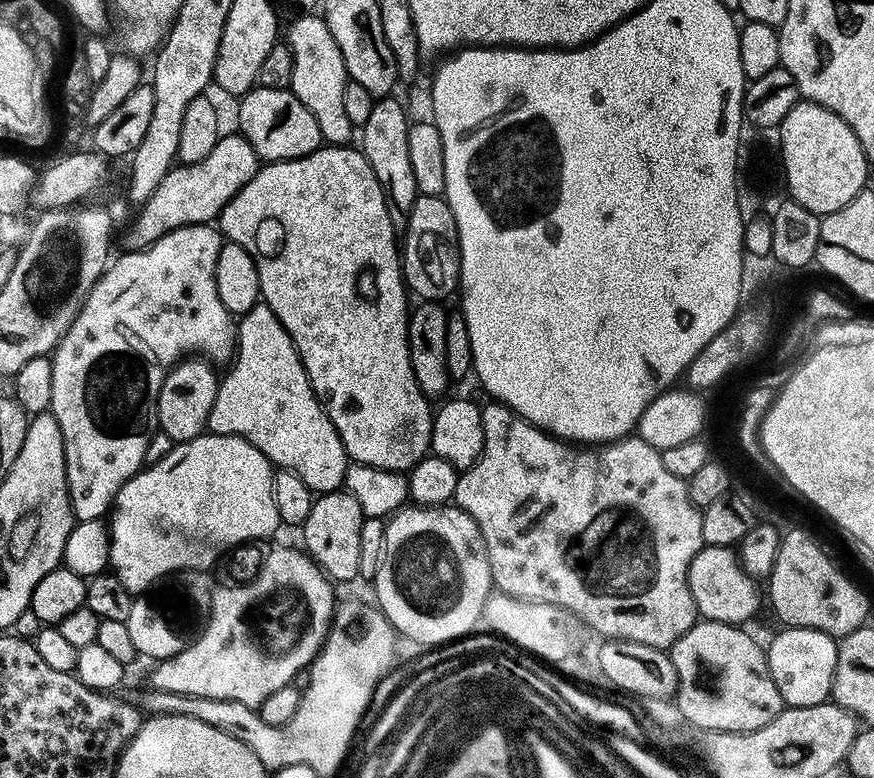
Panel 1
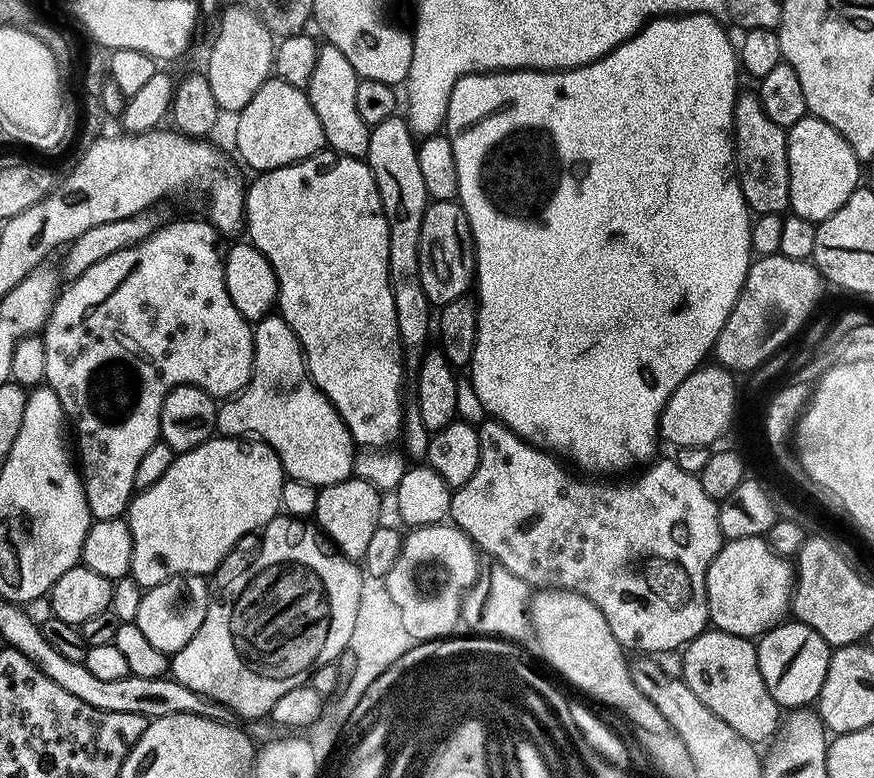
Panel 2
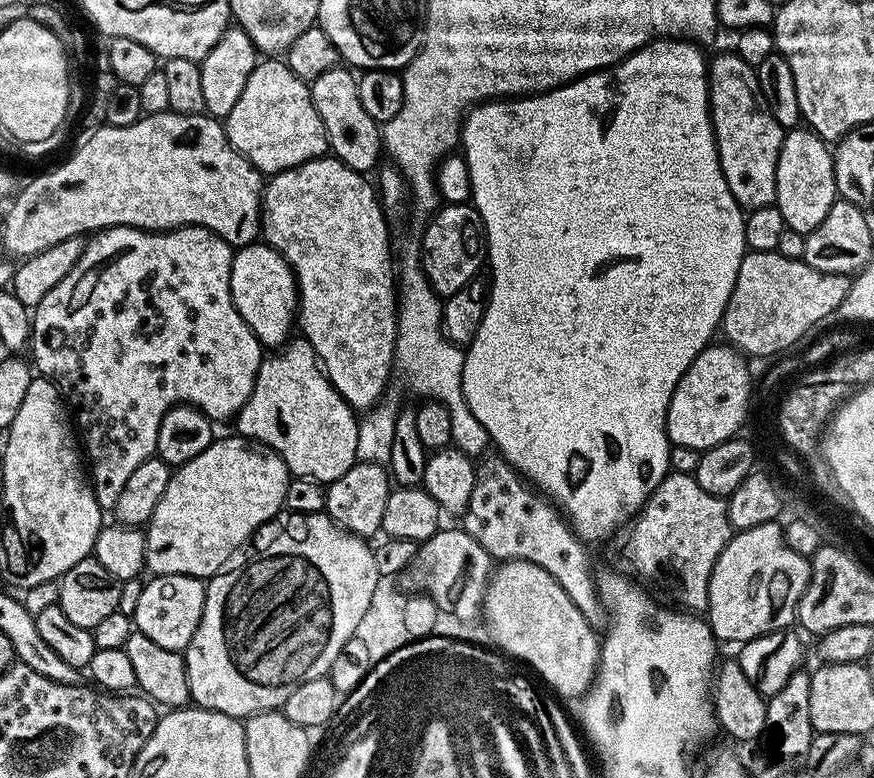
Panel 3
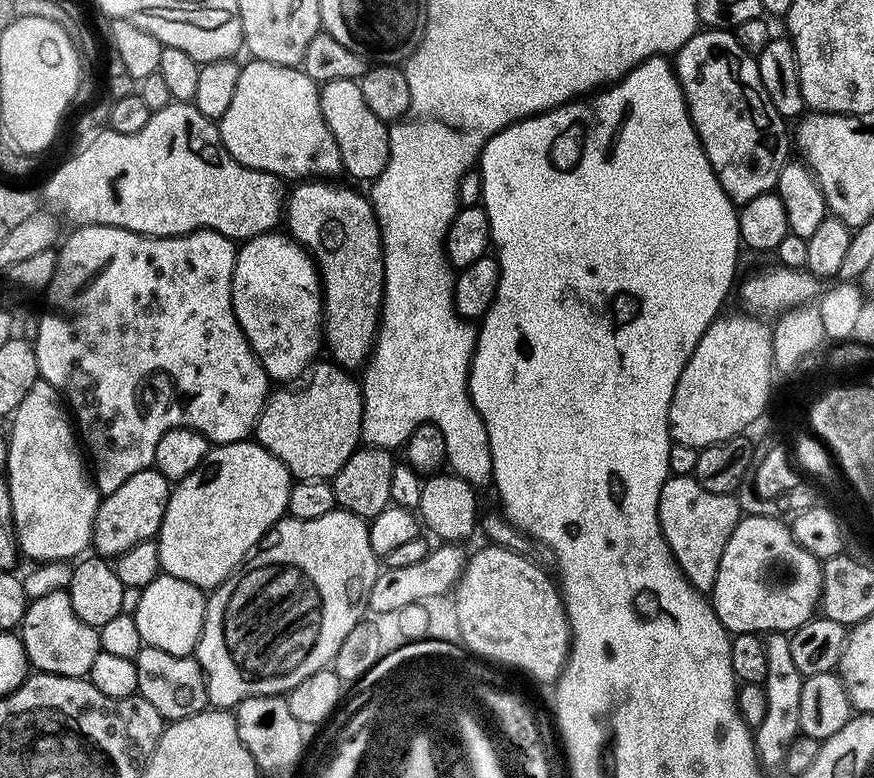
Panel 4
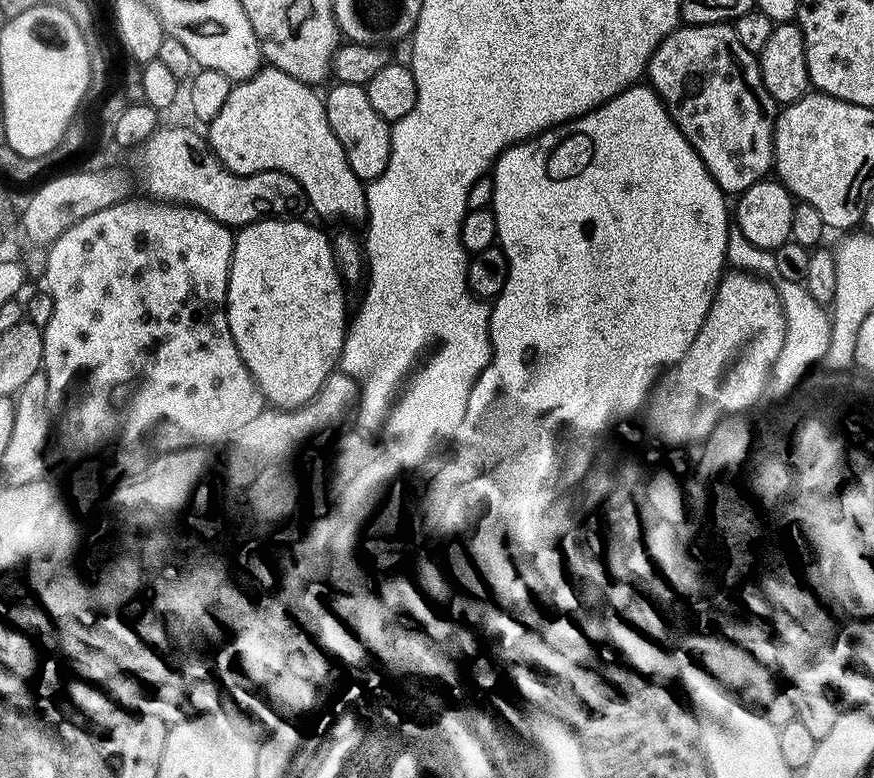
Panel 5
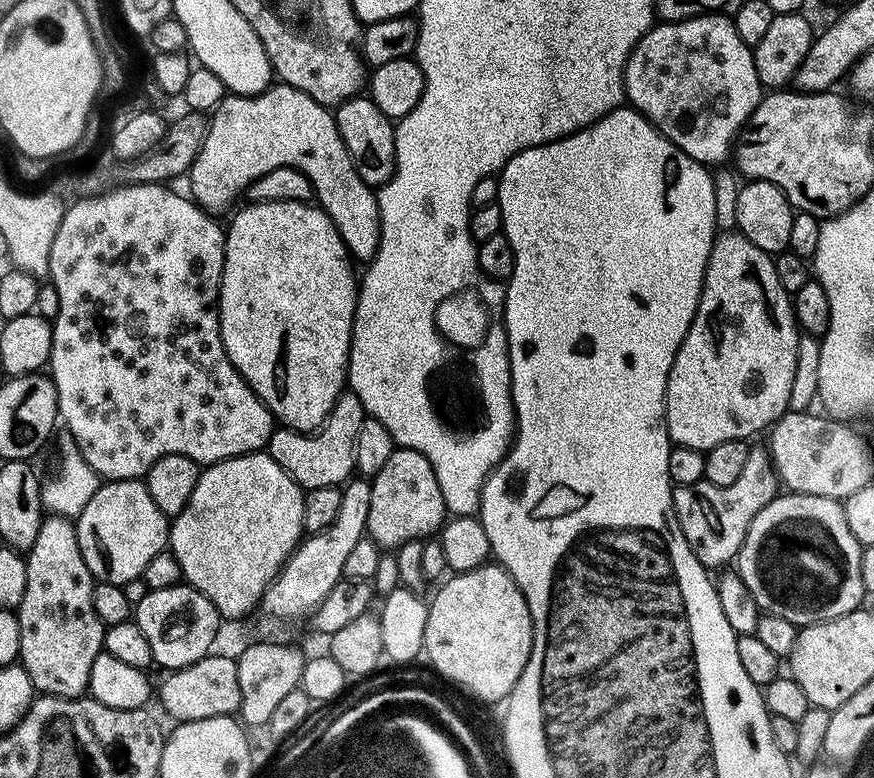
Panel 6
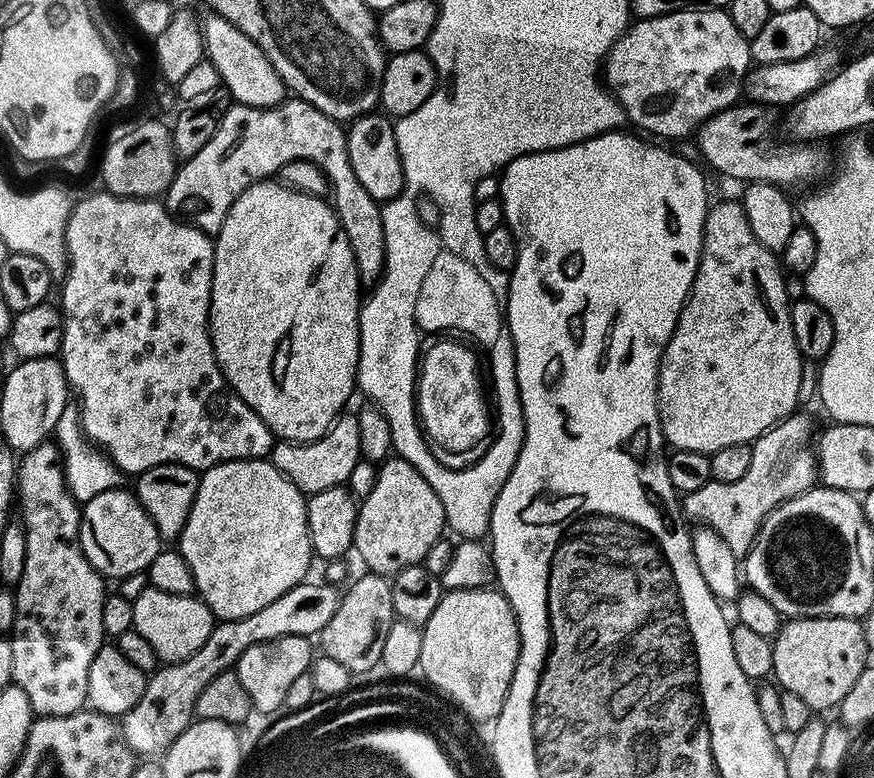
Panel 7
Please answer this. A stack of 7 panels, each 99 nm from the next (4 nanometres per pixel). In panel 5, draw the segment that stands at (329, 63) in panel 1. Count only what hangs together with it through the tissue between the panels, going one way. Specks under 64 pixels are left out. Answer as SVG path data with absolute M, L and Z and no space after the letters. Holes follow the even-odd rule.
M333 83L328 96L323 97L326 118L330 122L330 130L334 130L334 138L342 142L342 150L346 153L346 162L350 162L350 170L358 174L358 178L371 182L380 177L390 162L392 149L392 129L389 121L374 110L368 97L367 87L363 84Z

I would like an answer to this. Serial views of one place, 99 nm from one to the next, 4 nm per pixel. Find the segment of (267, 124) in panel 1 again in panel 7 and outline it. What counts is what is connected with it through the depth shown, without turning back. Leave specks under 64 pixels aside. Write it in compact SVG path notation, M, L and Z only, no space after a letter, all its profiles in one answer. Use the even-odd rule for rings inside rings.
M286 98L273 108L255 108L237 103L231 107L225 112L223 109L210 142L177 167L176 178L166 193L167 207L172 210L181 208L192 216L209 208L216 212L215 219L221 221L226 218L232 203L250 185L275 177L286 162L314 162L328 179L330 203L350 242L350 250L354 250L361 285L375 285L384 273L386 258L386 234L382 230L380 213L382 204L370 198L369 192L354 175L354 166L350 166L347 131L337 121L322 114L322 110L299 98Z

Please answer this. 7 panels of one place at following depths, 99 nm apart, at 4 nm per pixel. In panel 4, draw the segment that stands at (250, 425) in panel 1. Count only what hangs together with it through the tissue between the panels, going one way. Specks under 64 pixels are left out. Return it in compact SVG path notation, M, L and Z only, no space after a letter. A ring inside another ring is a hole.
M317 363L311 369L307 377L308 385L305 388L296 388L293 392L273 391L264 403L260 421L256 423L255 443L261 444L270 454L274 454L282 461L296 480L331 481L332 477L338 474L338 470L342 470L346 458L350 458L350 454L355 452L361 443L360 427L364 409L364 394L361 385L357 381L355 384L348 377L351 375L339 364L327 363Z

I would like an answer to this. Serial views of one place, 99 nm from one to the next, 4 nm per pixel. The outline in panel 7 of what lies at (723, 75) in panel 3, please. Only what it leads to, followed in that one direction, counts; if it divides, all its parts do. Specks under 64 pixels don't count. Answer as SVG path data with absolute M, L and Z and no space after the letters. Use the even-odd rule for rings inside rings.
M682 10L674 14L662 14L658 18L646 18L645 20L636 20L629 23L626 31L614 42L614 46L604 57L602 65L602 80L609 92L616 97L622 110L628 115L629 121L641 128L639 131L653 132L656 136L665 136L668 140L680 140L683 136L691 137L693 133L704 125L714 114L722 110L731 108L733 104L741 99L742 93L746 88L748 73L753 67L752 45L742 34L738 34L738 26L728 17L725 10Z

